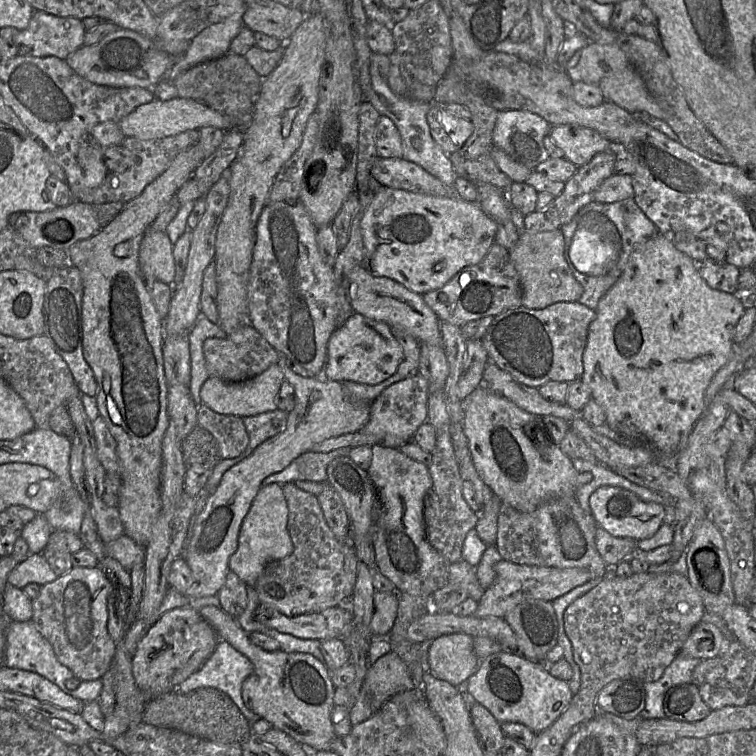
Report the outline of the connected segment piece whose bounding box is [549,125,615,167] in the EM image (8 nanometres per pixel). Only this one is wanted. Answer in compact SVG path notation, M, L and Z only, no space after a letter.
M555 125L549 134L555 145L564 152L564 158L577 167L615 147L597 131L577 125Z

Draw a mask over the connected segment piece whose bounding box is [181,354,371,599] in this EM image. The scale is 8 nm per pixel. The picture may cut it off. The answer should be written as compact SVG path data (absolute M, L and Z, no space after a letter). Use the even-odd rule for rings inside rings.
M281 354L278 361L284 380L294 388L295 405L288 413L285 429L260 444L249 457L228 470L197 517L192 538L181 556L193 577L193 583L185 594L189 599L215 596L224 585L230 571L229 559L238 547L242 522L264 479L281 472L294 459L309 452L315 444L359 431L369 419L371 403L349 398L342 382L300 376L290 369L288 359Z

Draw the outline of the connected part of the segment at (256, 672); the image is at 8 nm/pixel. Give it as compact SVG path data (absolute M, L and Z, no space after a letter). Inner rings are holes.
M207 605L198 612L214 628L221 640L228 642L253 664L253 673L242 684L241 694L246 707L298 743L317 750L331 750L336 737L332 723L335 686L328 668L311 654L287 653L281 650L267 652L254 645L237 620L220 607Z

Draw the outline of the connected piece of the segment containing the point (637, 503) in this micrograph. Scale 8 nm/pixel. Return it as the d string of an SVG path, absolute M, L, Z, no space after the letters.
M601 486L589 498L592 516L598 526L618 538L632 538L636 541L653 536L664 523L666 506L641 500L633 492L616 486Z

